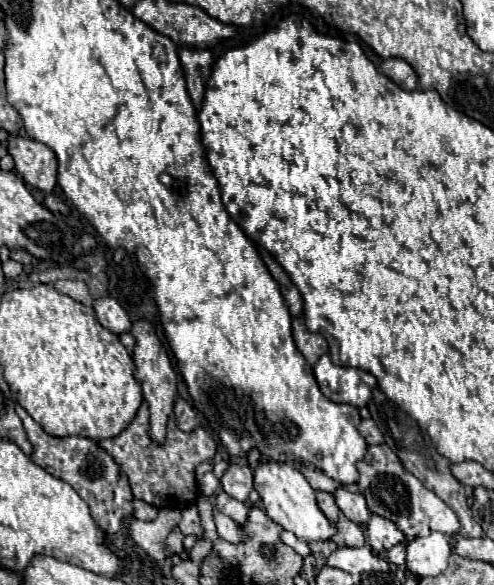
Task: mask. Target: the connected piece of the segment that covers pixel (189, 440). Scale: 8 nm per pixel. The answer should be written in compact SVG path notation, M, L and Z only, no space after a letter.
M146 402L140 406L132 424L114 438L100 440L100 446L114 456L114 460L122 466L124 476L128 478L134 498L144 500L156 508L186 508L192 506L198 498L194 468L216 454L216 442L204 428L196 428L194 432L182 432L174 416L168 422L168 436L164 444L152 444L148 436L148 406Z

